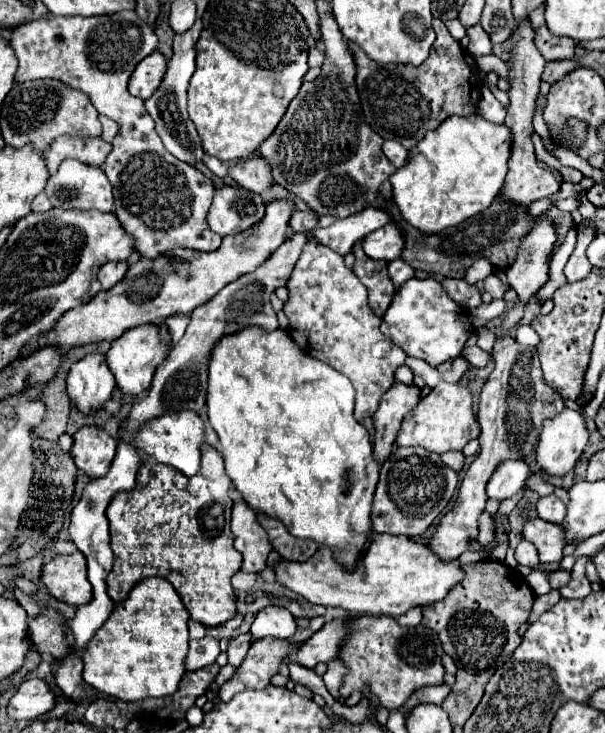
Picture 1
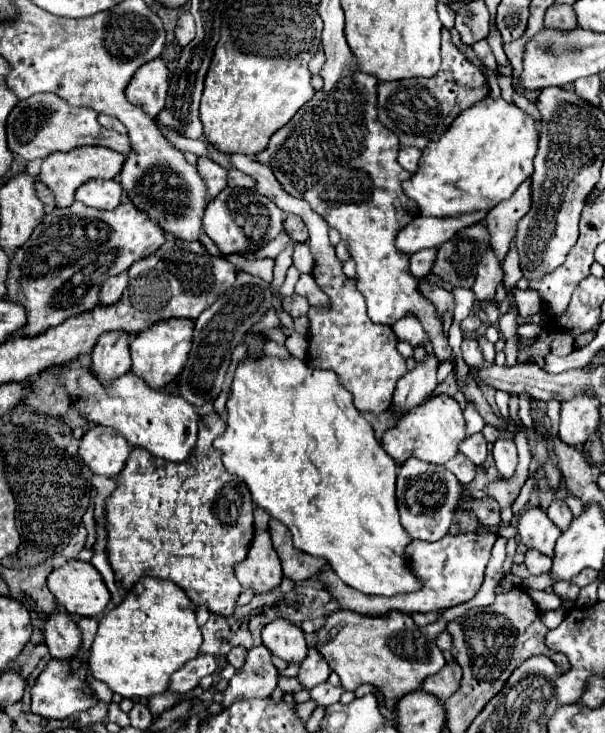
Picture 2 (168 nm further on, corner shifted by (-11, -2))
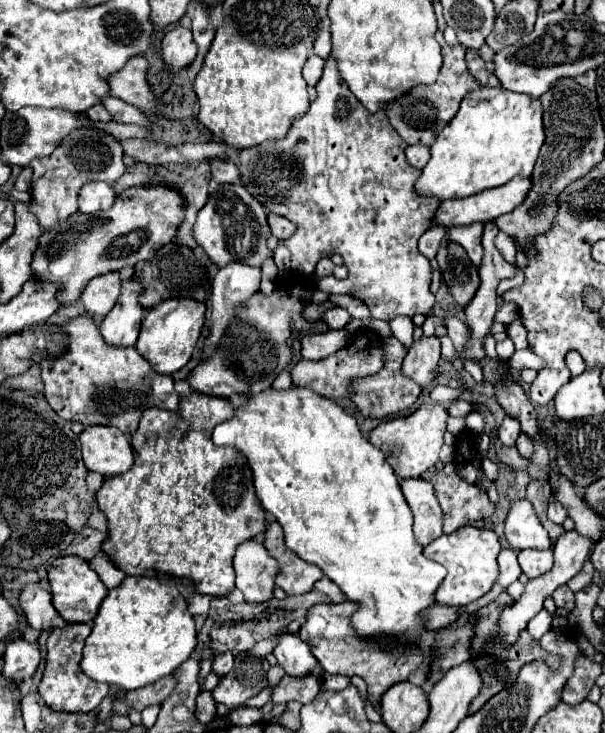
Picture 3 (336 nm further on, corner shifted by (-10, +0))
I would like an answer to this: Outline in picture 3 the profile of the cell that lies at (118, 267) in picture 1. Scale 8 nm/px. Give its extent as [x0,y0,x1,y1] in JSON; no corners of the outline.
[83,271,121,317]

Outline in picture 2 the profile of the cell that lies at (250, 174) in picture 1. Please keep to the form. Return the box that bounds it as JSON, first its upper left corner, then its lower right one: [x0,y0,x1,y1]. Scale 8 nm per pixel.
[228,169,254,189]

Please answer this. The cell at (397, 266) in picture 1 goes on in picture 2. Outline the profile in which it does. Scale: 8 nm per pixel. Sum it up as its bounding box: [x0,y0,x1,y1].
[410,249,436,279]

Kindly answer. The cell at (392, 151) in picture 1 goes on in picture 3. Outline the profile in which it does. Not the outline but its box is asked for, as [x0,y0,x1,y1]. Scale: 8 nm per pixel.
[405,145,429,169]

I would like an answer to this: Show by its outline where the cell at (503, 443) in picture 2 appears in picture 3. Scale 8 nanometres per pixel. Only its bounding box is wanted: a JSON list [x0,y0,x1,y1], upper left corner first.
[497,417,521,447]

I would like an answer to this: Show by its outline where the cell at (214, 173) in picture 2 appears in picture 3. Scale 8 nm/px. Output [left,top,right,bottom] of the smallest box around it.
[111,57,159,113]

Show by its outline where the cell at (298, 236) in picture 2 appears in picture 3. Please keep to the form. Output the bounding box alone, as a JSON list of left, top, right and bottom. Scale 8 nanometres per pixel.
[269,213,295,239]

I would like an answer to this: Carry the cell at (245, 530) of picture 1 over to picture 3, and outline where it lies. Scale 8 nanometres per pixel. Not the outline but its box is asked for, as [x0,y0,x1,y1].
[233,541,279,603]

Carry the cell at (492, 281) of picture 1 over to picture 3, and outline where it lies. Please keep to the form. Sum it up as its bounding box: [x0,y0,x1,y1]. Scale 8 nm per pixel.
[449,223,483,267]

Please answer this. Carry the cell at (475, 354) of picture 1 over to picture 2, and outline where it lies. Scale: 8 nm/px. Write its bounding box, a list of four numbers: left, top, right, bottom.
[460,337,484,367]

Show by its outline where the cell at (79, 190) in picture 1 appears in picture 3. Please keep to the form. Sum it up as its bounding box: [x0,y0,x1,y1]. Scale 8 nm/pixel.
[79,181,117,213]

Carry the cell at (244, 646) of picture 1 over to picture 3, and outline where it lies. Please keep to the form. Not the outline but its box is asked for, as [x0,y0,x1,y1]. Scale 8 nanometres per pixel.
[213,651,233,675]

